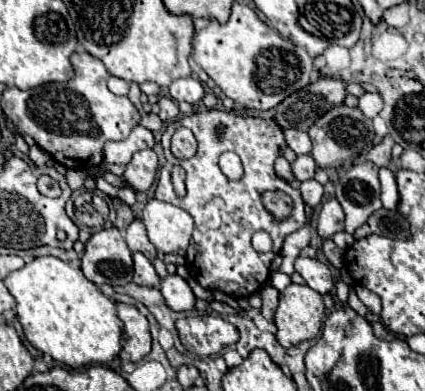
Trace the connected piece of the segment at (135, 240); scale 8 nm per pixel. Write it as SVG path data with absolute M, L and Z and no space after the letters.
M134 219L134 221L126 227L124 239L126 239L126 243L128 243L128 247L130 247L132 253L134 253L134 251L140 251L140 253L144 253L150 261L154 261L154 257L156 257L156 247L150 243L142 219Z

